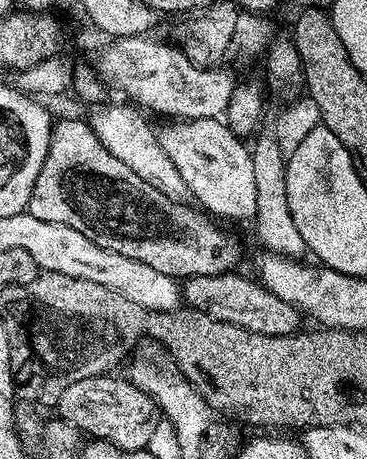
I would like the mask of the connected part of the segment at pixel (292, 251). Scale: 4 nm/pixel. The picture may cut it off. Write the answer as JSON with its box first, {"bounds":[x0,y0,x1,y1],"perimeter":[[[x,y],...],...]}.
{"bounds":[250,135,308,261],"perimeter":[[[273,135],[261,136],[253,141],[255,144],[252,144],[250,153],[252,171],[256,174],[256,214],[253,219],[258,223],[258,240],[266,247],[267,253],[301,261],[308,249],[304,238],[300,238],[300,230],[296,230],[296,222],[292,222],[292,210],[288,206],[286,193],[286,160],[282,147]]]}

